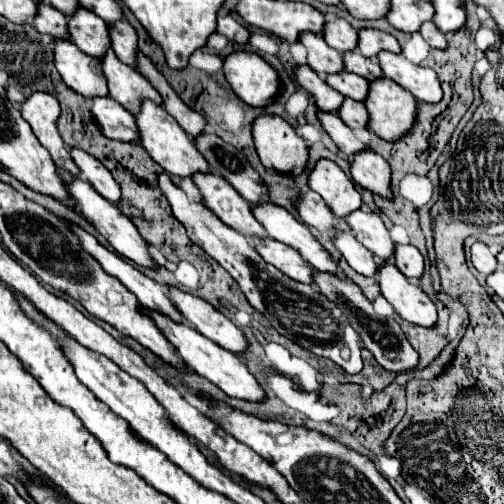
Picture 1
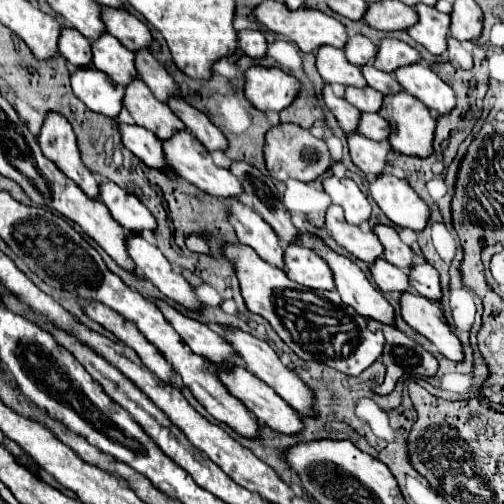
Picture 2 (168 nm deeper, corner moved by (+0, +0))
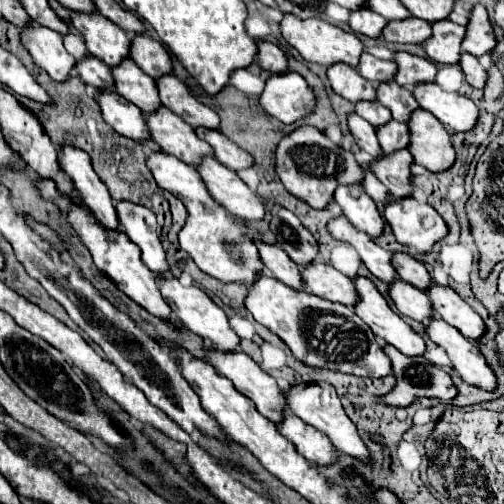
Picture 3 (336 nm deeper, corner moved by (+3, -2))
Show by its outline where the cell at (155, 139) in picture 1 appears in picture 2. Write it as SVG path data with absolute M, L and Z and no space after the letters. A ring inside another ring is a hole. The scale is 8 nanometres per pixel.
M186 130L174 132L172 138L162 142L162 148L164 148L164 160L166 160L168 168L172 168L180 178L188 180L196 188L200 188L200 190L204 190L204 192L208 192L212 196L218 196L218 198L230 198L230 196L238 196L242 192L240 180L236 180L236 176L232 176L230 170L218 168L212 162L208 150L190 132L186 132Z

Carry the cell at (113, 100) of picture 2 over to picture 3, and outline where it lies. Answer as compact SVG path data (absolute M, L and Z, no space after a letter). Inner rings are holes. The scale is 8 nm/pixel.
M99 92L97 102L101 106L103 118L109 126L113 126L119 134L125 134L133 140L149 140L149 128L145 126L145 116L137 106L127 102L117 92Z

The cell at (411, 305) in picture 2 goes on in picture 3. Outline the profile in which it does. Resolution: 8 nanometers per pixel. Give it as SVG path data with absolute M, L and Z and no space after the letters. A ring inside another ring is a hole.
M433 318L427 328L429 338L445 348L449 354L455 372L471 386L477 386L481 390L493 392L497 388L497 376L487 364L485 356L477 348L475 342L469 342L457 328L449 326L441 318Z

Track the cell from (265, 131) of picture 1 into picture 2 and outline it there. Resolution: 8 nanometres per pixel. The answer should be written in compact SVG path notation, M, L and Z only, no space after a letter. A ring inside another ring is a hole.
M278 124L266 132L266 146L264 146L264 160L266 168L272 178L284 182L288 178L300 182L312 182L320 174L324 174L332 166L332 156L322 138L314 138L308 130L296 124Z

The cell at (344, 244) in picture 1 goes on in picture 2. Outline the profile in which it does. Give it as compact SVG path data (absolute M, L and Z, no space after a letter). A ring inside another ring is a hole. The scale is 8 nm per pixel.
M384 258L376 260L376 264L368 264L370 274L374 278L374 282L378 284L378 288L382 292L406 292L410 290L408 286L408 274L392 264L388 264Z

